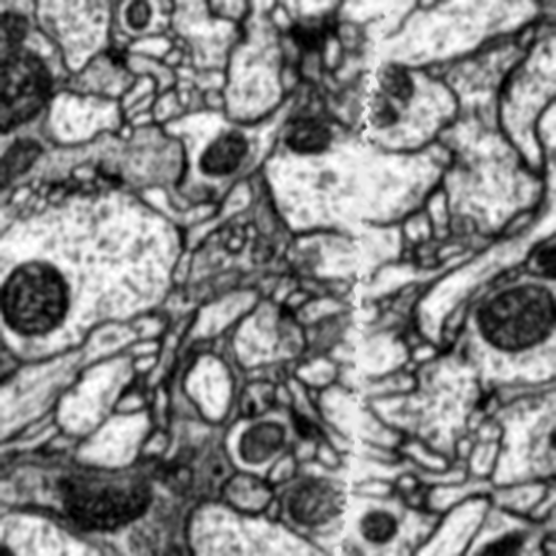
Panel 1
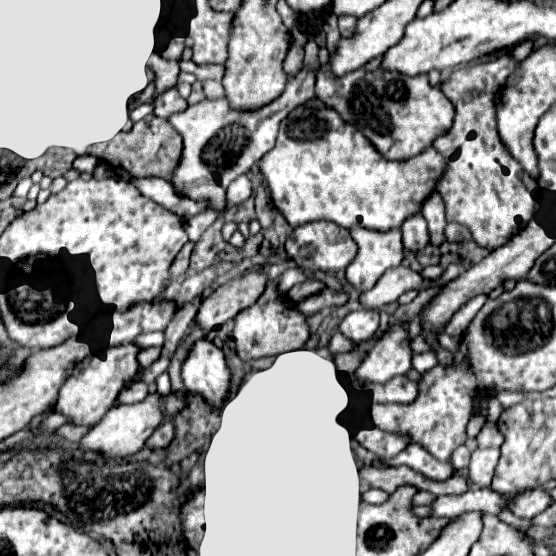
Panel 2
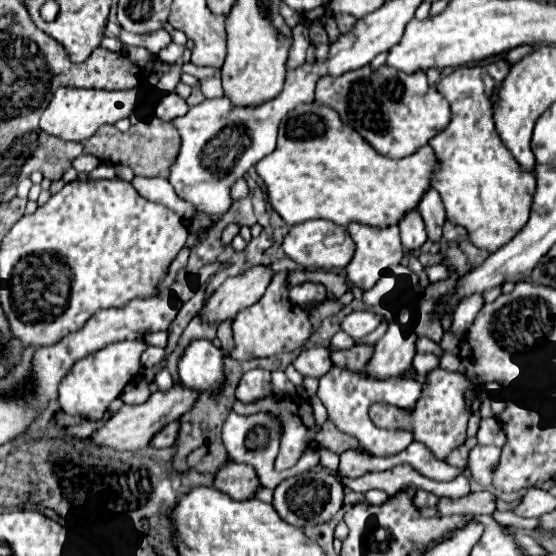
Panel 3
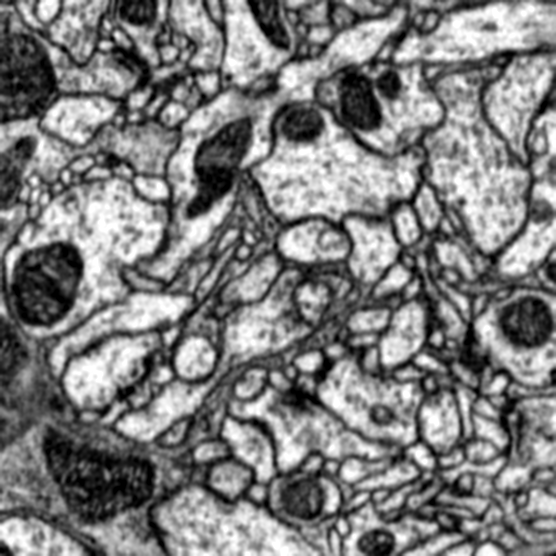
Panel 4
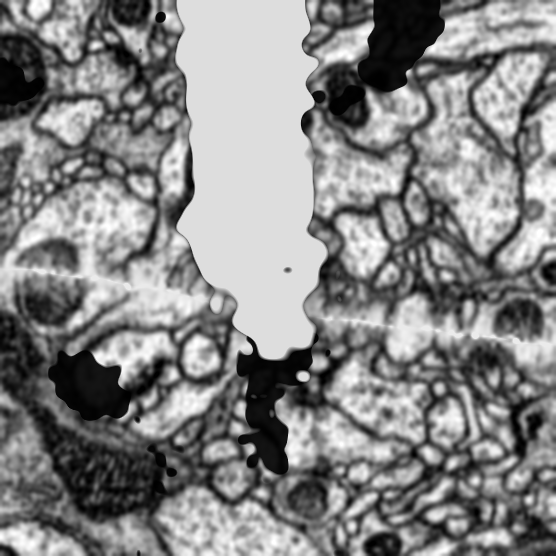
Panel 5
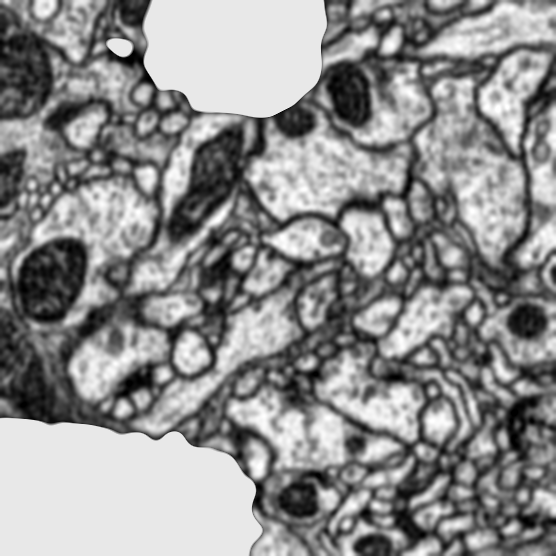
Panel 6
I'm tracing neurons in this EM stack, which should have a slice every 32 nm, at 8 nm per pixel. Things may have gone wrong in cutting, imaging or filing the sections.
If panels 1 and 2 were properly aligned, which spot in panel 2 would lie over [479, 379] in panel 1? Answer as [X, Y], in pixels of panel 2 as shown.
[478, 387]

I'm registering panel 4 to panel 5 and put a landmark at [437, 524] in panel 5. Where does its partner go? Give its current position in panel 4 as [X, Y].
[430, 523]

